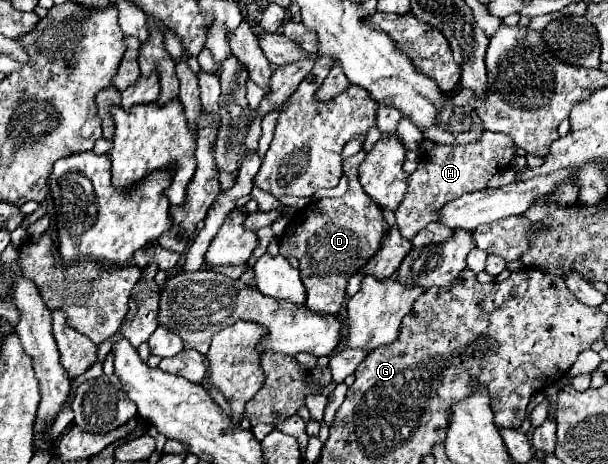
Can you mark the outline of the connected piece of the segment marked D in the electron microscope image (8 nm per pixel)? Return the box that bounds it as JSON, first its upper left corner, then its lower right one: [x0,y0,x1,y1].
[280,151,388,315]

